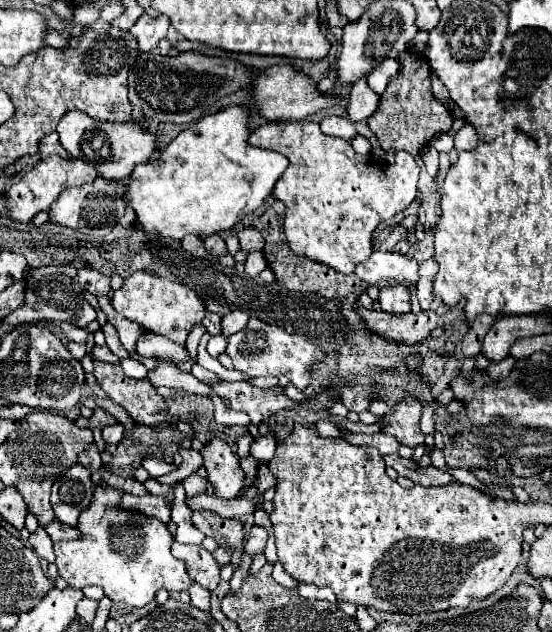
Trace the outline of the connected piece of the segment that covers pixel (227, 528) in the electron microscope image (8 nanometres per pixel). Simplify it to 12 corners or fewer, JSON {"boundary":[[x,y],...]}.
{"boundary":[[211,510],[193,512],[193,524],[241,564],[245,530]]}

